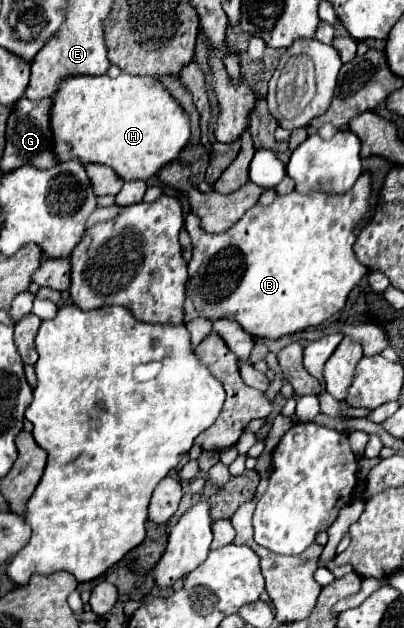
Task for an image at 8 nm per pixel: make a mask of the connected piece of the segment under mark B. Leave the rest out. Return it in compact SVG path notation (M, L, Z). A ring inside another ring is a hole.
M364 172L346 194L312 190L310 194L290 192L276 196L270 206L252 206L230 230L208 234L200 228L198 218L188 214L186 230L192 240L192 260L188 262L186 284L186 320L204 318L234 318L248 334L278 340L282 336L320 326L346 304L348 294L360 282L368 268L356 260L352 244L354 228L370 214L370 174Z

